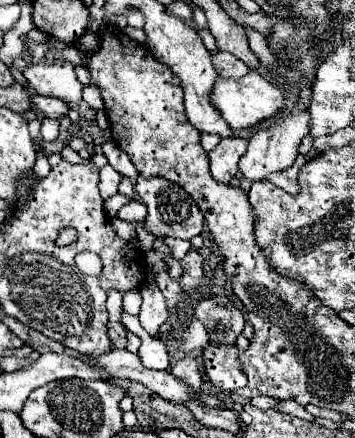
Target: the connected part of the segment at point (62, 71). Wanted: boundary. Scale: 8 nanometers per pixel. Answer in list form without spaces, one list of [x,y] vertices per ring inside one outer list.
[[[60,57],[50,61],[38,61],[32,65],[26,65],[22,69],[26,81],[40,93],[40,95],[52,95],[66,103],[80,103],[82,101],[82,85],[76,77],[74,65]]]

